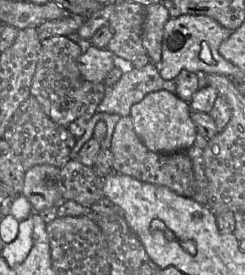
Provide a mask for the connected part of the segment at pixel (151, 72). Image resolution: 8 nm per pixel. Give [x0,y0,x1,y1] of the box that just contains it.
[98,63,175,116]

